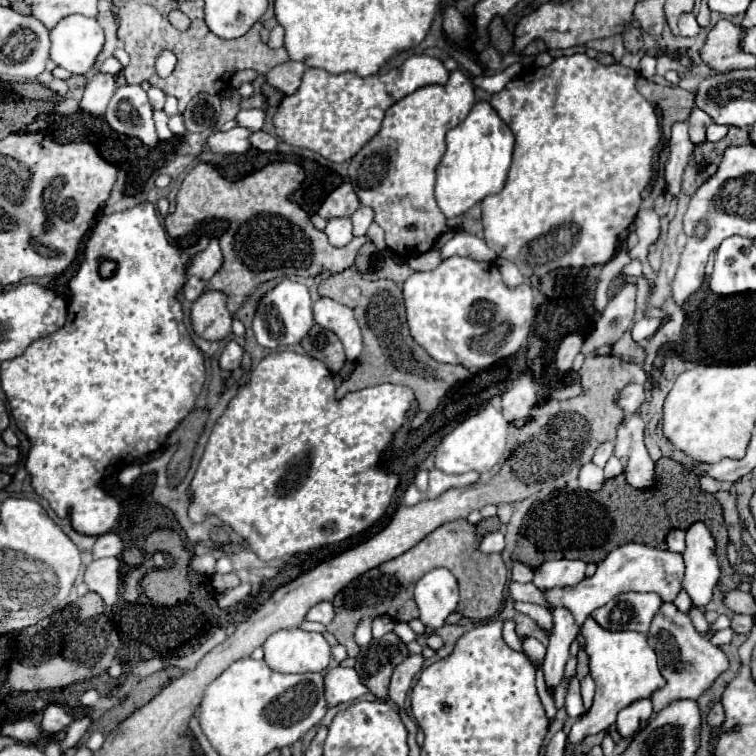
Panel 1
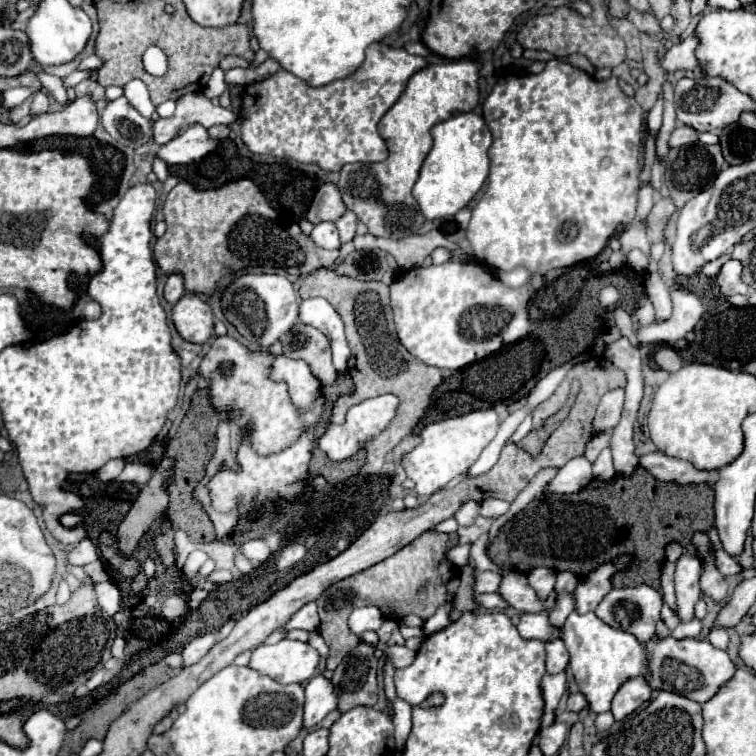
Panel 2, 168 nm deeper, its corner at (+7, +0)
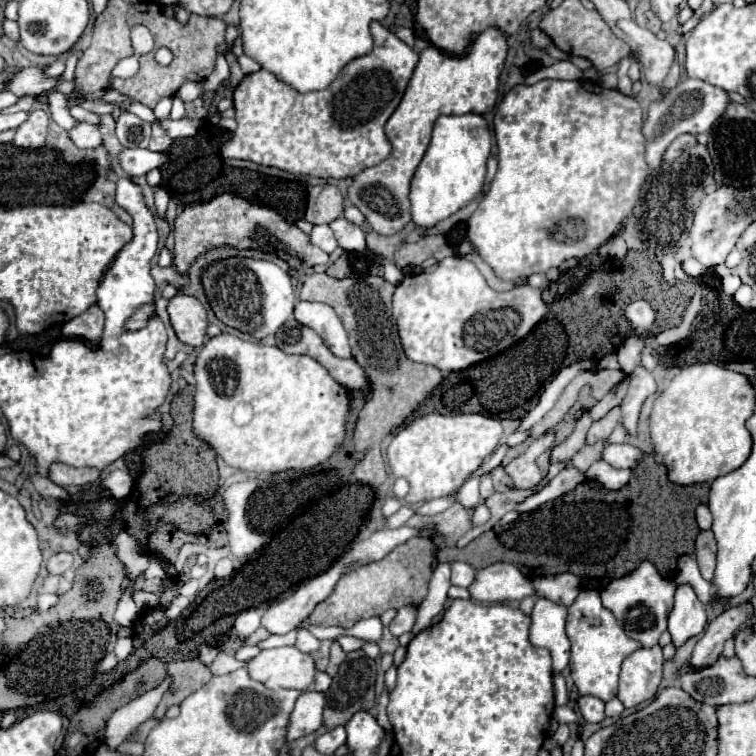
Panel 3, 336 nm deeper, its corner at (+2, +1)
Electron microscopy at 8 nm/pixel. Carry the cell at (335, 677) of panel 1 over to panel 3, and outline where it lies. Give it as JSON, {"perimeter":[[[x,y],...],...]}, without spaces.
{"perimeter":[[[317,691],[301,693],[289,717],[285,739],[293,741],[317,731],[323,725],[323,705],[325,705],[323,693],[317,693]]]}

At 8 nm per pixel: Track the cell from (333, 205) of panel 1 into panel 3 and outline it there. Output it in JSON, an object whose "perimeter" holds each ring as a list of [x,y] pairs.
{"perimeter":[[[317,185],[309,189],[305,219],[313,225],[331,223],[343,215],[343,197],[335,185]]]}

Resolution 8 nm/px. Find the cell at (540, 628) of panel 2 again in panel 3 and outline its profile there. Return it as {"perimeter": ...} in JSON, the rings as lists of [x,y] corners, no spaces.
{"perimeter":[[[547,599],[535,601],[531,613],[531,643],[549,649],[553,655],[553,673],[561,673],[569,663],[569,639],[565,635],[567,607],[555,605]]]}

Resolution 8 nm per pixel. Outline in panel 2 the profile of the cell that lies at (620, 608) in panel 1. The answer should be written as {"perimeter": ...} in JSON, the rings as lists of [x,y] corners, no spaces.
{"perimeter":[[[642,584],[636,588],[610,590],[608,596],[598,604],[596,616],[612,628],[616,628],[618,622],[624,632],[634,634],[642,644],[646,644],[656,632],[660,608],[660,592]]]}

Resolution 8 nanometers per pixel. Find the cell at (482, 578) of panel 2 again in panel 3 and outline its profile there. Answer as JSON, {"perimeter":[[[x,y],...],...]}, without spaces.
{"perimeter":[[[455,561],[451,563],[451,583],[459,585],[459,587],[467,587],[471,585],[475,579],[475,569],[463,561]]]}

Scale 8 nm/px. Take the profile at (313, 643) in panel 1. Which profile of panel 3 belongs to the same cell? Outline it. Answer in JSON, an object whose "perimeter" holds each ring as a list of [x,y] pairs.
{"perimeter":[[[277,647],[249,659],[247,671],[253,681],[269,689],[307,691],[315,677],[315,661],[297,647]]]}

